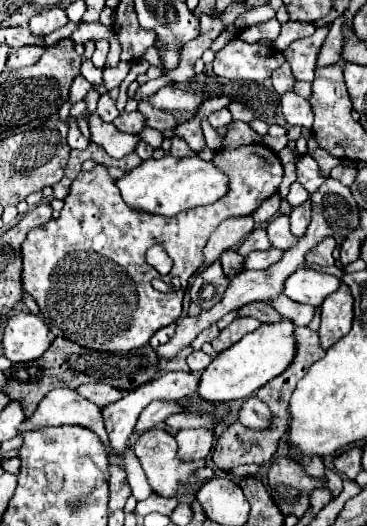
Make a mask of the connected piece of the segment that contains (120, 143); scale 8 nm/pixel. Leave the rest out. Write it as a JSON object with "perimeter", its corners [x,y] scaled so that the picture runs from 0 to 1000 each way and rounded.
{"perimeter":[[[229,211],[229,219],[240,222],[240,238],[245,238],[245,268],[278,276],[300,298],[338,298],[360,291],[371,272],[381,268],[376,257],[349,257],[311,245],[311,238],[278,230],[267,215]]]}

